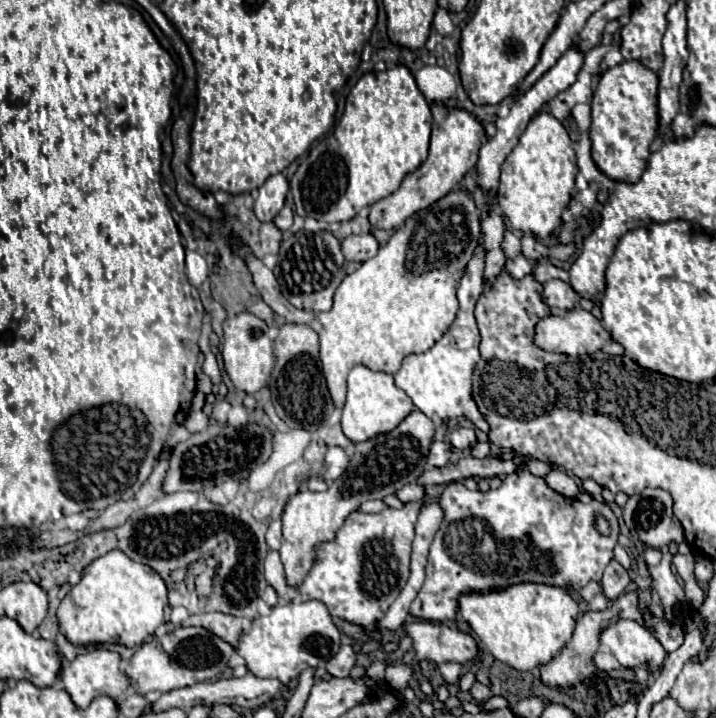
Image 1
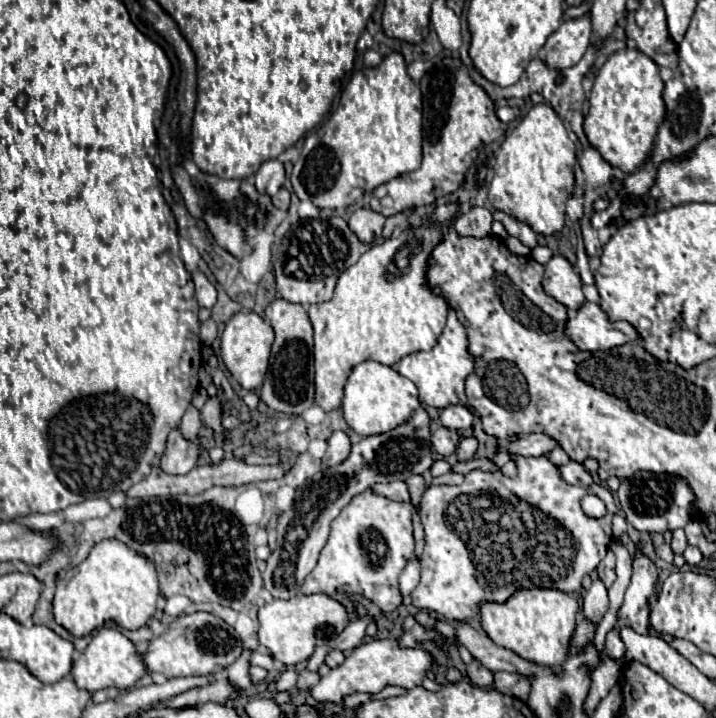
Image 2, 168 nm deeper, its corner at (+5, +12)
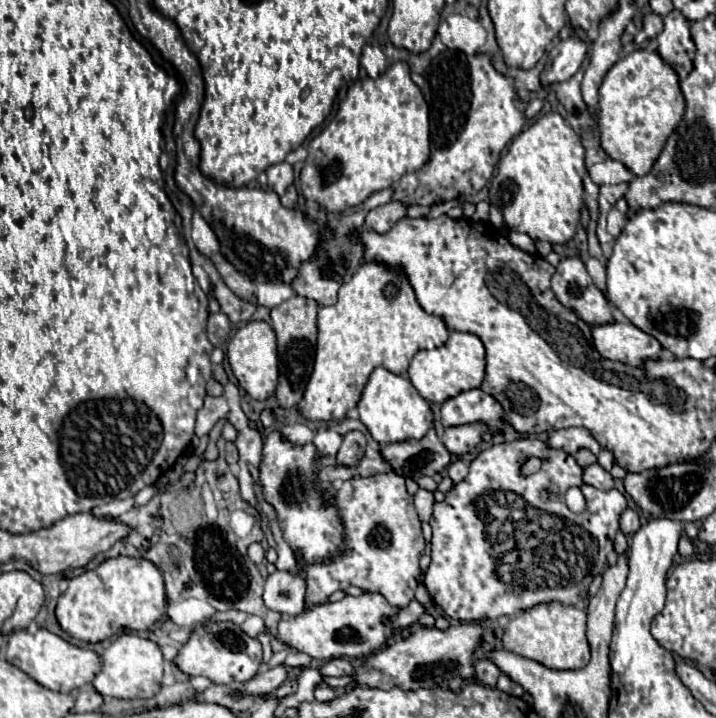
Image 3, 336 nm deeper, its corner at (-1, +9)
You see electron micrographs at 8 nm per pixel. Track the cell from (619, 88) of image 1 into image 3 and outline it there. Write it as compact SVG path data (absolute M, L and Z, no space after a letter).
M637 49L619 59L599 87L597 121L601 147L611 159L621 161L635 175L647 175L683 113L685 101L673 67L655 51Z

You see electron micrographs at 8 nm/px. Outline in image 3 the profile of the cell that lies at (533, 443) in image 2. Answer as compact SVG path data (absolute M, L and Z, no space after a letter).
M569 427L569 429L555 431L555 433L547 435L545 443L547 443L551 449L561 449L561 451L567 451L567 453L571 453L571 455L573 455L577 449L581 449L581 447L593 451L595 455L599 455L599 451L601 451L601 447L599 447L597 441L589 435L589 431L579 429L579 427Z

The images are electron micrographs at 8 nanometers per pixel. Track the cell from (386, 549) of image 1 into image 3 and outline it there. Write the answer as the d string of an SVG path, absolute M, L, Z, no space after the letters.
M391 471L349 479L339 487L335 505L345 529L343 543L337 555L307 567L305 601L319 605L325 603L331 593L355 585L365 591L381 593L391 607L405 609L413 601L417 575L421 573L419 559L427 547L413 497L405 491L405 479Z

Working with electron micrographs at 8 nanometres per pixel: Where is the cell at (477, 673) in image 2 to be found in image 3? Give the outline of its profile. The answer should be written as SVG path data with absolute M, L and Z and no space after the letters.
M487 659L475 661L475 677L477 677L477 681L481 681L483 685L495 687L499 675L501 675L501 671L499 671L491 661L487 661Z

